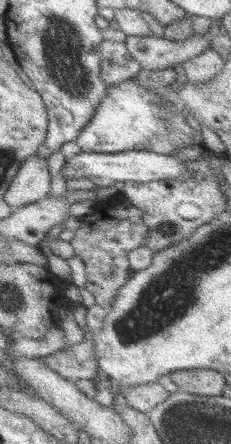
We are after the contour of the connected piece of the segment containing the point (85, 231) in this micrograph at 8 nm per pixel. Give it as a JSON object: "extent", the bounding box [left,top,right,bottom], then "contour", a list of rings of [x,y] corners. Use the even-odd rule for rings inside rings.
{"extent":[69,192,146,306],"contour":[[[121,192],[111,197],[96,200],[92,210],[79,217],[78,229],[69,240],[73,254],[78,256],[85,266],[84,290],[92,294],[98,306],[109,306],[116,291],[128,280],[131,273],[126,255],[129,250],[145,243],[146,225],[142,222],[142,212],[132,206]]]}

